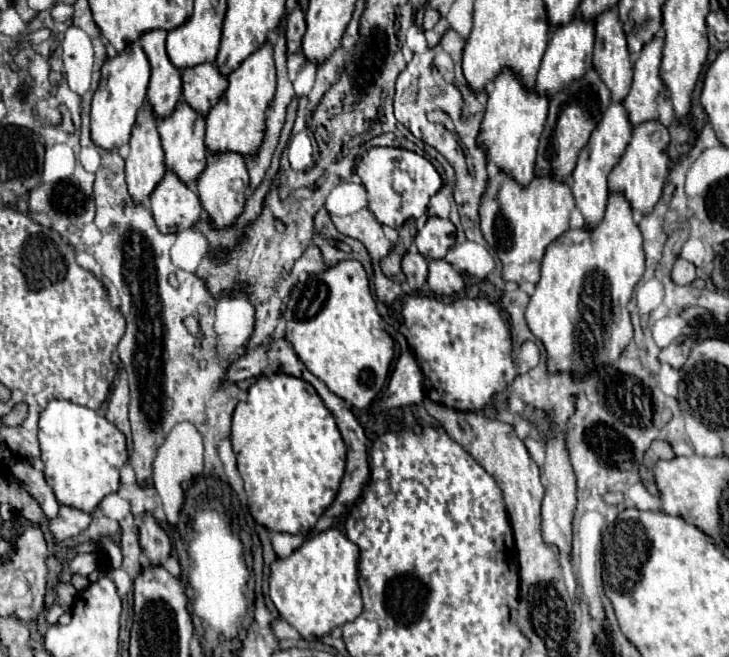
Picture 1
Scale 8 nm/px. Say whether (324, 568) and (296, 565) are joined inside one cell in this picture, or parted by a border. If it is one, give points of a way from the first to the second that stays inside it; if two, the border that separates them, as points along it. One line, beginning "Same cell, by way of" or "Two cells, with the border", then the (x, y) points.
Same cell, by way of (310, 573), (302, 573)

